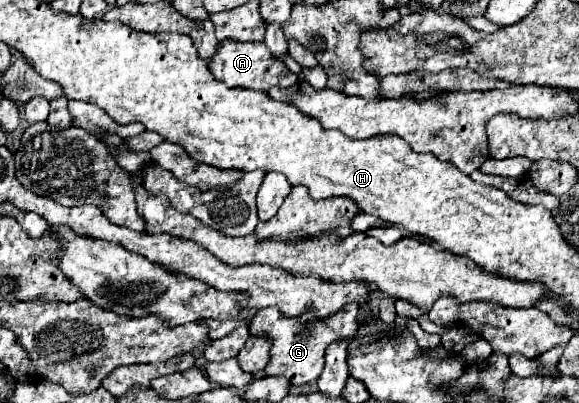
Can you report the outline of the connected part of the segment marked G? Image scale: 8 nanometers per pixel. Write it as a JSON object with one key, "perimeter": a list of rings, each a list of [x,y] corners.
{"perimeter":[[[350,303],[350,307],[342,307],[334,319],[330,319],[328,325],[324,323],[314,323],[314,319],[286,319],[276,307],[266,307],[256,313],[256,317],[250,323],[250,331],[254,335],[266,335],[274,339],[274,345],[270,349],[270,361],[264,369],[266,377],[284,377],[288,379],[290,385],[304,385],[308,381],[314,381],[320,377],[324,369],[324,351],[330,343],[334,341],[344,341],[344,339],[354,339],[358,333],[358,307]]]}

